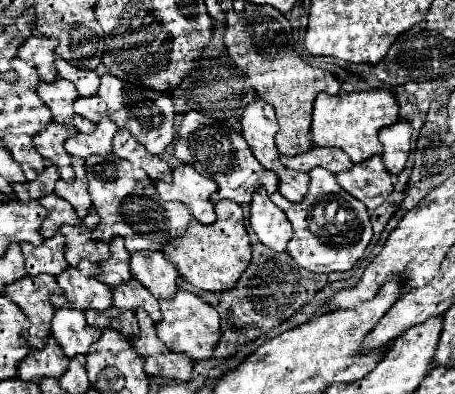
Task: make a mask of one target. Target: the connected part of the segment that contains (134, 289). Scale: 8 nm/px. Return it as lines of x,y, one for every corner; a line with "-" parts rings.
132,279
128,285
120,285
112,291
114,291
114,305
118,309
124,309
124,311
144,309
154,323
162,319
158,301
152,297
152,293
148,293
148,289
144,289
144,285
140,285
140,281

